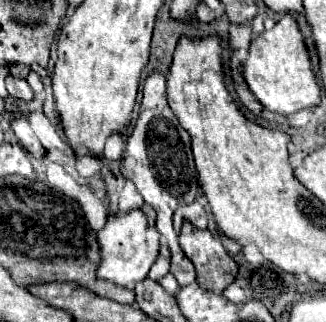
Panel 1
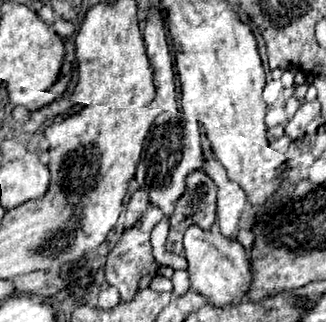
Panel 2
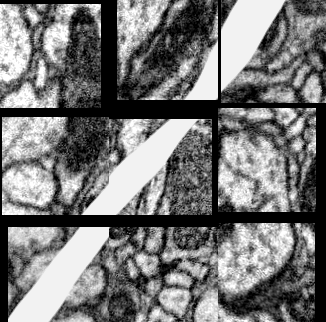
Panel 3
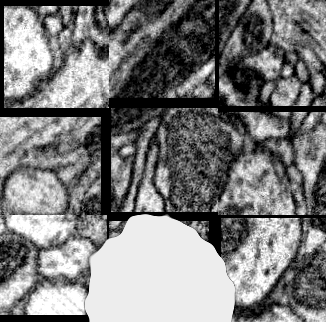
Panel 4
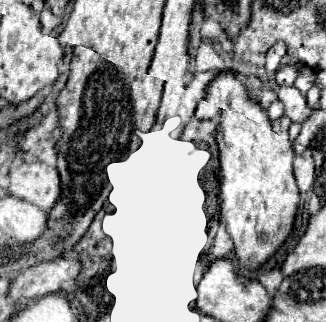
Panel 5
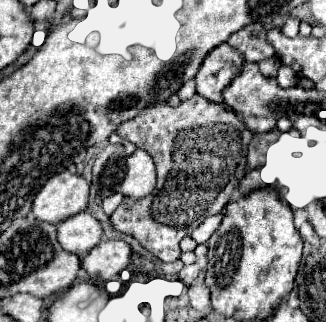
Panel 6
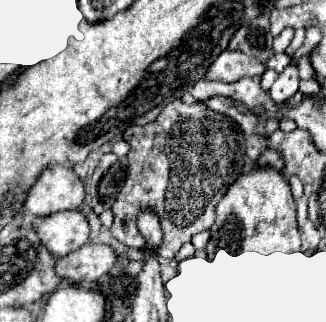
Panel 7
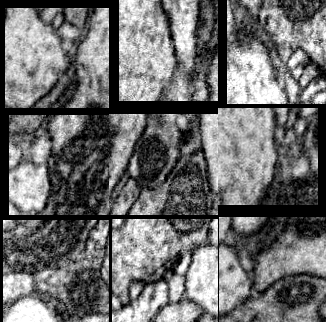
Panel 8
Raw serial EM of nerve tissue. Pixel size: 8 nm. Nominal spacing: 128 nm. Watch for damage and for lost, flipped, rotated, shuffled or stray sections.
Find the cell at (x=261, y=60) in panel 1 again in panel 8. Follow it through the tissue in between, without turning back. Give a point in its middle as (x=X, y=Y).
(x=29, y=58)

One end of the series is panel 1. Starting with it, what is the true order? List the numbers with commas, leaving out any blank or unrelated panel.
1, 2, 8, 5, 3, 4, 7, 6

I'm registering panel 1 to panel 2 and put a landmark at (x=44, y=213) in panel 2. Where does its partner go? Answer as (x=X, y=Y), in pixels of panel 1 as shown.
(x=290, y=211)

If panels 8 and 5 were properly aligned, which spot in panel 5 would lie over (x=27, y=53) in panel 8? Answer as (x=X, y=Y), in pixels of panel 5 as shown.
(x=32, y=49)

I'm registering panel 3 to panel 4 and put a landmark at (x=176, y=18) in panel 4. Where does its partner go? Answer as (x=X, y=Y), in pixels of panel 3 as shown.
(x=174, y=8)

